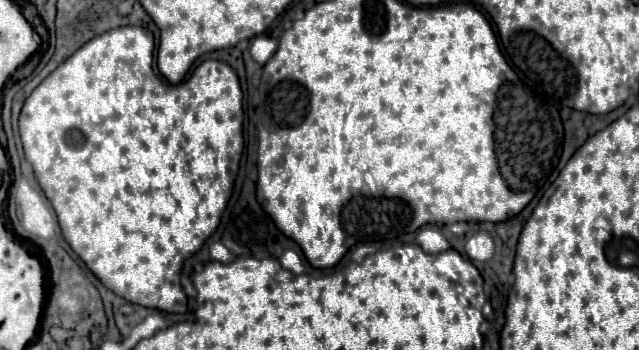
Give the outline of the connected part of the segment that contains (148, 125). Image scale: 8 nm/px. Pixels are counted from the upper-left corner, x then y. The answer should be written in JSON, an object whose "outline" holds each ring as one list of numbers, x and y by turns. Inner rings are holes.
{"outline":[[121,26,93,38,91,42,81,46,71,58,67,58,57,70,53,70,31,92,31,96,25,100,21,110,19,134,21,134,25,158,33,166,39,186,43,188,45,196,49,198,49,202,57,212,63,238,77,252,77,256,87,264,87,268,103,282,103,286,115,292,117,296,125,298,127,302,133,302,145,308,155,308,161,312,183,314,187,312,187,296,179,284,183,262,191,258,219,226,223,210,233,190,237,170,239,170,239,160,243,152,243,92,233,68,219,60,201,62,191,74,191,78,183,84,173,86,173,84,161,82,151,72,153,48,155,48,153,34,141,26]]}

